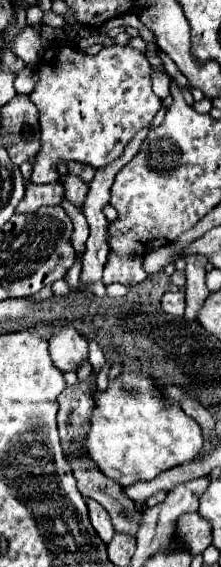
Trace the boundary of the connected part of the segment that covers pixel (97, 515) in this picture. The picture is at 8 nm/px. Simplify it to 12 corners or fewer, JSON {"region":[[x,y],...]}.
{"region":[[87,500],[89,518],[101,540],[113,538],[109,514],[95,500]]}

